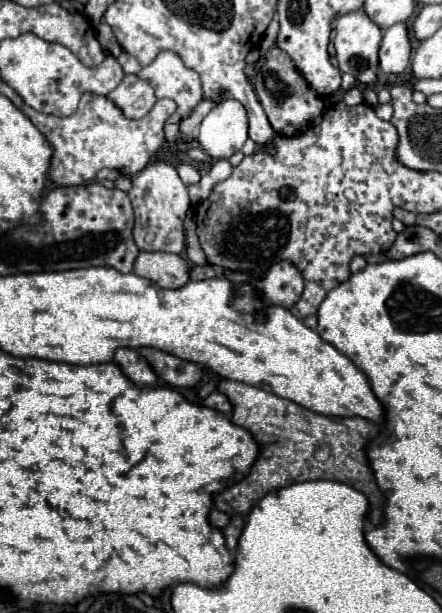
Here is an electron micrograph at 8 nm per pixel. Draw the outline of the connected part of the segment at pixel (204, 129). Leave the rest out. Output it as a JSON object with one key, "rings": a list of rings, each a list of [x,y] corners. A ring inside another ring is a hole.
{"rings":[[[235,99],[215,105],[199,125],[197,143],[213,161],[229,159],[247,141],[247,113]]]}

